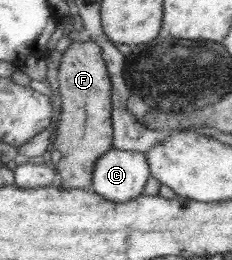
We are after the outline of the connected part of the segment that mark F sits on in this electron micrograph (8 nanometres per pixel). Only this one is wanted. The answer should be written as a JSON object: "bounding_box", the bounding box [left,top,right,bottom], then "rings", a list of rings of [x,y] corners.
{"bounding_box":[52,38,113,190],"rings":[[[83,38],[80,42],[73,42],[67,47],[65,52],[62,53],[61,62],[58,69],[58,81],[59,81],[59,91],[61,94],[61,119],[57,124],[57,129],[55,131],[55,141],[53,141],[52,149],[57,149],[57,151],[61,152],[61,159],[54,166],[57,169],[57,173],[59,177],[61,177],[61,185],[60,188],[64,189],[77,189],[77,190],[90,190],[92,174],[94,170],[94,165],[97,159],[101,157],[106,151],[109,151],[112,147],[112,139],[113,139],[113,130],[112,130],[112,83],[109,79],[109,74],[106,68],[106,63],[104,57],[102,56],[102,49],[99,47],[93,40]]]}

